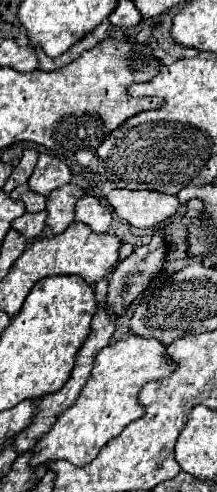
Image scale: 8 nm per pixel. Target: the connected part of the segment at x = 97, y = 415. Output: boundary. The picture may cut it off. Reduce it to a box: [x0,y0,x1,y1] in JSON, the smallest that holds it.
[32,335,176,467]

